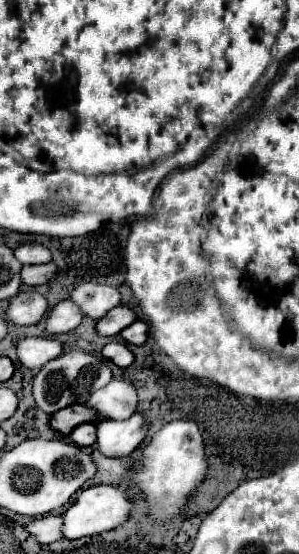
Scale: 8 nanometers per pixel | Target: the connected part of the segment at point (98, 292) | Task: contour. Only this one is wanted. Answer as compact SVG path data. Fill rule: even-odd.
M80 283L70 291L70 299L82 309L82 313L94 321L102 319L110 309L120 305L118 289L102 283Z

